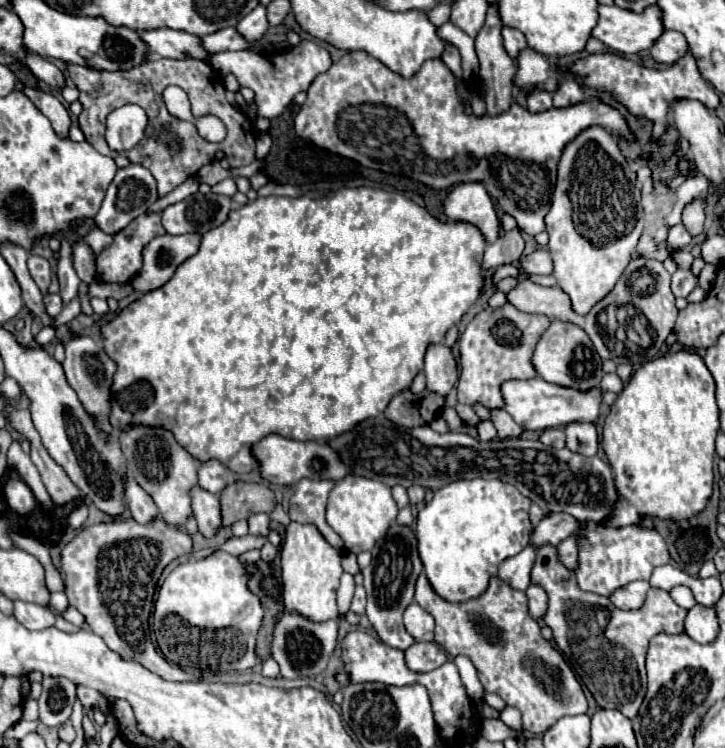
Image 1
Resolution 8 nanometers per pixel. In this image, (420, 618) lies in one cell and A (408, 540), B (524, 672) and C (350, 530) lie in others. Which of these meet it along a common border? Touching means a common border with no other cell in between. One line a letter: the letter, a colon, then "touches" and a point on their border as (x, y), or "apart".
A: touches (404, 625)
B: touches (429, 615)
C: apart

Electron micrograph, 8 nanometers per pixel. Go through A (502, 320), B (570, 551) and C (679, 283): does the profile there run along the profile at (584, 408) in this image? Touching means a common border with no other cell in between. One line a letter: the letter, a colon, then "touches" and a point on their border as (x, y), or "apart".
A: touches (509, 380)
B: apart
C: apart

